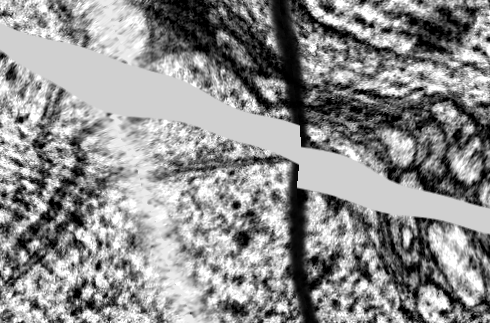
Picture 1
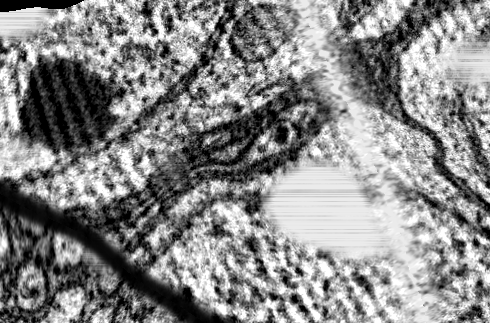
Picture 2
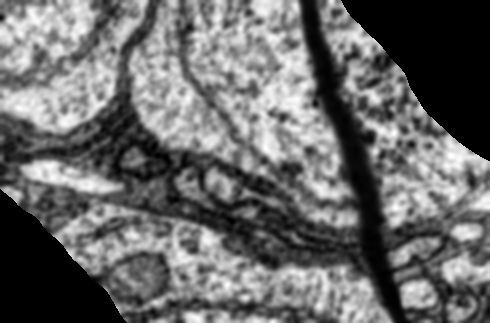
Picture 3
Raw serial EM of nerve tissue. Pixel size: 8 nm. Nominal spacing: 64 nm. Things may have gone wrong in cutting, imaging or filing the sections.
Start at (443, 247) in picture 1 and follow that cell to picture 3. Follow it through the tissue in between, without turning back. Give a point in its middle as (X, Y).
(459, 270)

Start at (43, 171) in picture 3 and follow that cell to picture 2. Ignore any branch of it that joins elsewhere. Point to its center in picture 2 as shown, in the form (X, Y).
(391, 9)

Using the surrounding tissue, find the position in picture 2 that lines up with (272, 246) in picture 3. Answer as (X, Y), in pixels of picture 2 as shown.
(214, 143)

